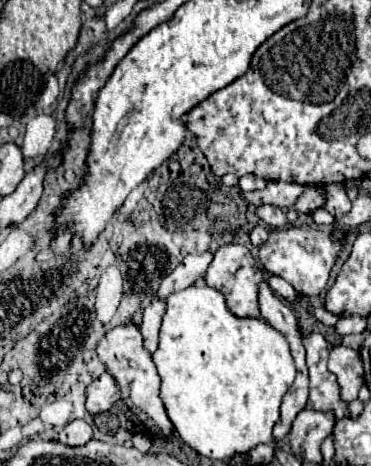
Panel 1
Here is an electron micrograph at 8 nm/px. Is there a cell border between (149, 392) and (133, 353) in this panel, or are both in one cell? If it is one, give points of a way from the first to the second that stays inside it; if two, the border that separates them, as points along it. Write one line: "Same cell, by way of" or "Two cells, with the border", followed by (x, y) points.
Same cell, by way of (151, 372)

